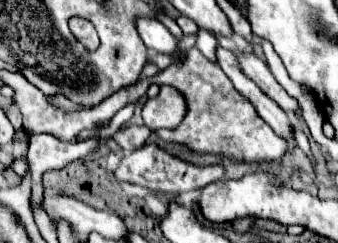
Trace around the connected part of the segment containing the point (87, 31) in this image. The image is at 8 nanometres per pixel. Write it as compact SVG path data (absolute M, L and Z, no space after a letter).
M70 18L70 30L72 34L88 48L88 50L96 50L98 48L98 34L96 34L96 28L90 20L86 18Z

